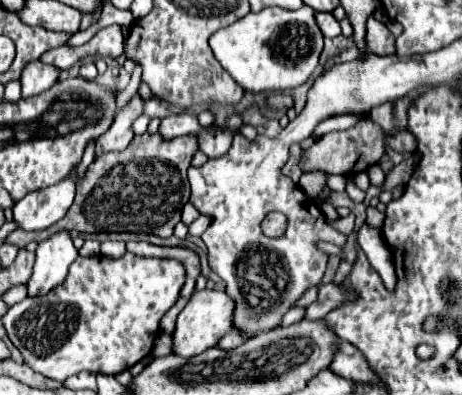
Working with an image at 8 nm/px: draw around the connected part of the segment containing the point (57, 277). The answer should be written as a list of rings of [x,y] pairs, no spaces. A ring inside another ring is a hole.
[[[65,230],[49,236],[49,240],[39,242],[37,260],[29,278],[29,296],[39,296],[59,286],[77,256],[79,250],[73,246],[71,234]]]

